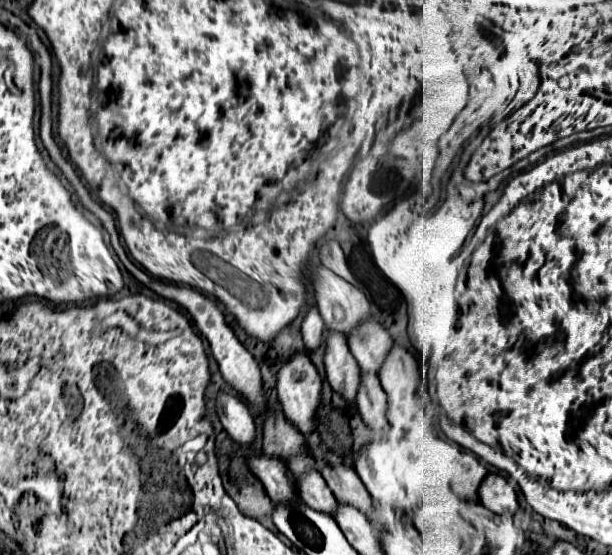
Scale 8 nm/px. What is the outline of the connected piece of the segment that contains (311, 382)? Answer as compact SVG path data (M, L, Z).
M305 353L293 355L279 371L277 395L279 395L279 401L283 405L283 413L285 413L285 417L289 417L293 421L293 425L297 425L297 429L303 435L309 435L315 427L317 409L321 405L321 387L323 387L321 377Z

